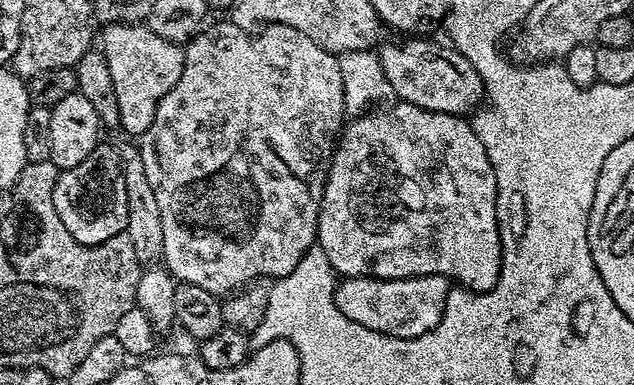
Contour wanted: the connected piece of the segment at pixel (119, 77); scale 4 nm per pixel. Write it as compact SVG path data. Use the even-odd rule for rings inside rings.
M120 22L106 27L103 34L101 51L108 61L110 75L113 78L114 91L117 92L120 127L122 132L142 136L153 124L157 104L181 80L184 47L177 42L170 42L146 24Z

